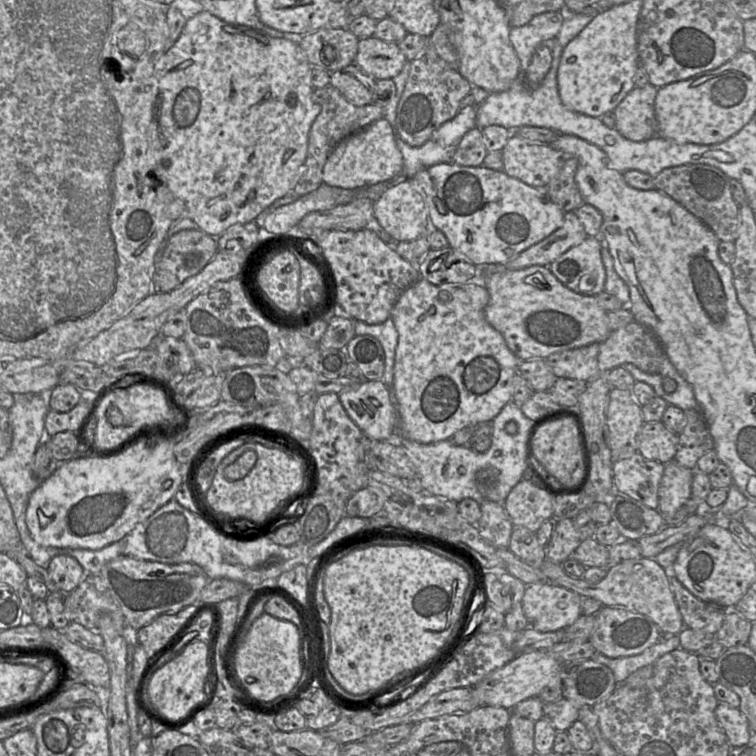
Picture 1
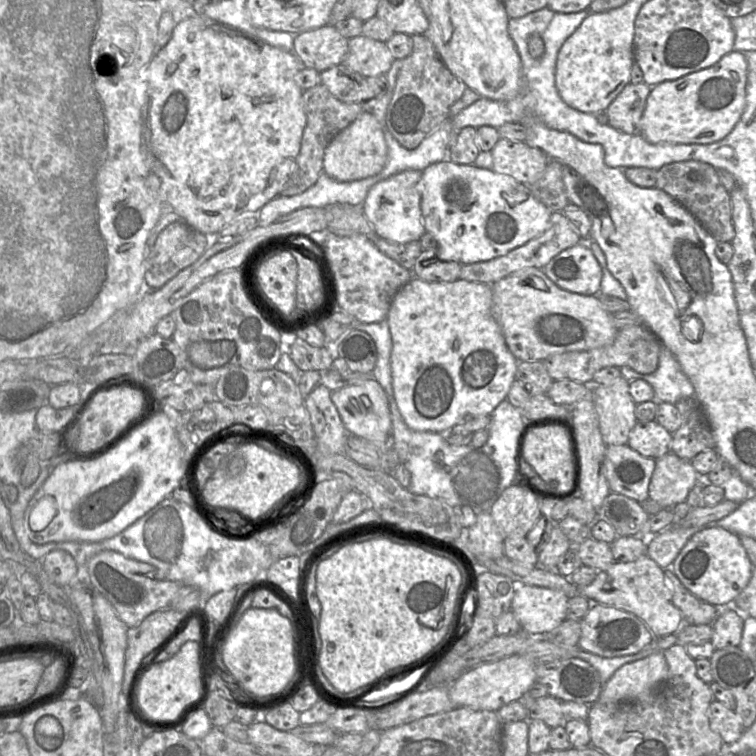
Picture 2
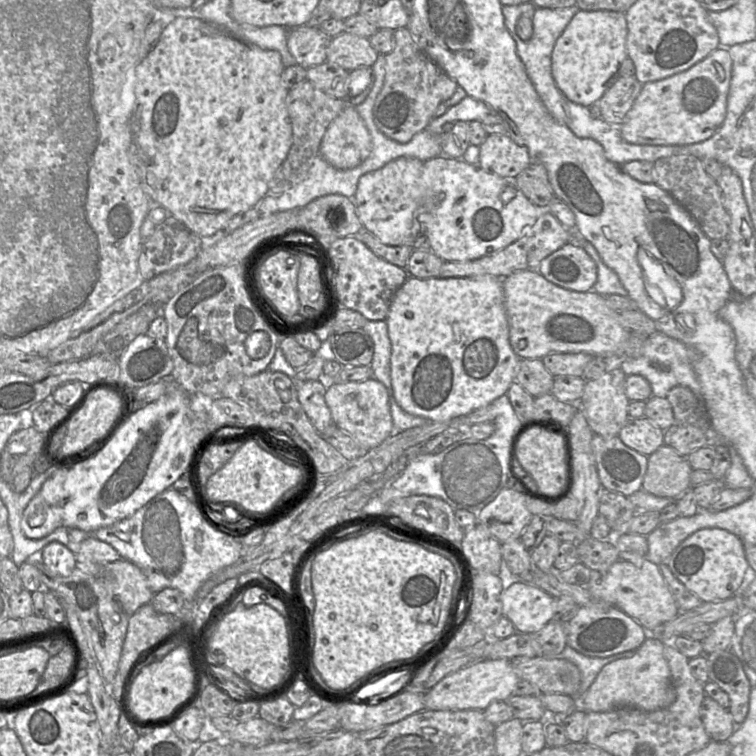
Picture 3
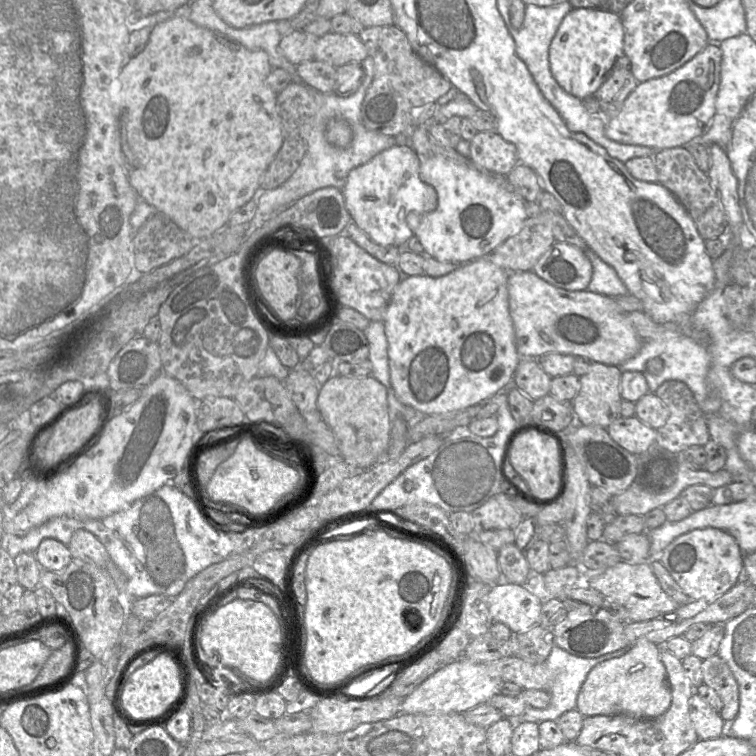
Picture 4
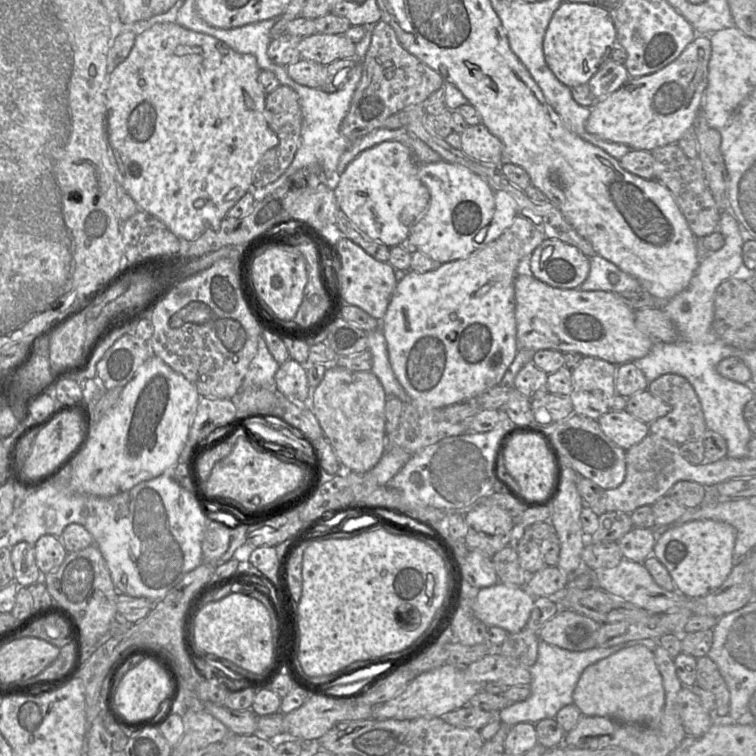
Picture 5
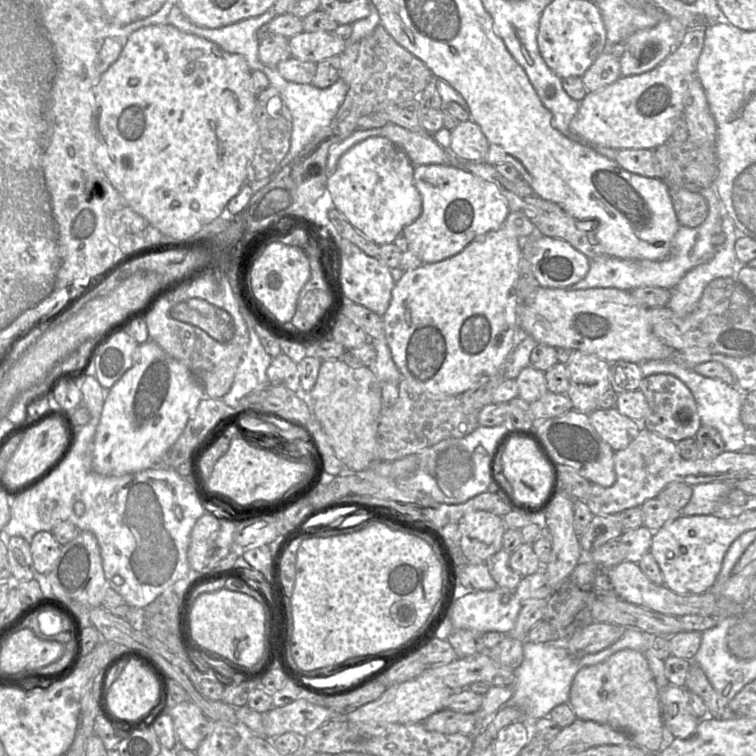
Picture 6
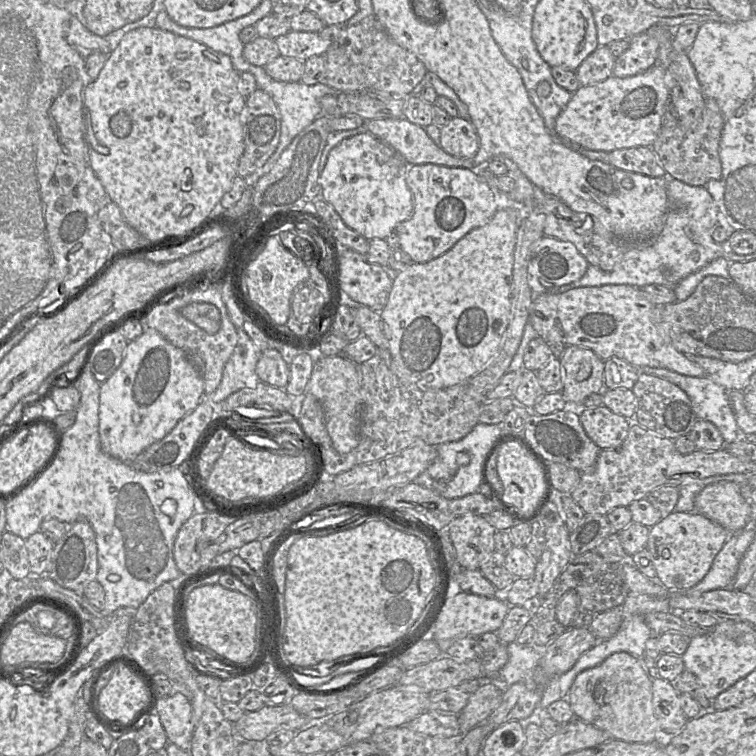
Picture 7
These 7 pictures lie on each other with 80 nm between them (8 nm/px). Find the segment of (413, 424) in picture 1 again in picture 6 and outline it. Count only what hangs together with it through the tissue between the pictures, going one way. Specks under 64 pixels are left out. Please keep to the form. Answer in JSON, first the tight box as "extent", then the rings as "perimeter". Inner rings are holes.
{"extent":[382,226,519,396],"perimeter":[[[502,226],[476,238],[452,257],[404,272],[394,284],[388,309],[382,316],[385,341],[395,365],[412,389],[455,396],[470,389],[482,377],[503,369],[513,348],[517,326],[519,260],[518,239]]]}

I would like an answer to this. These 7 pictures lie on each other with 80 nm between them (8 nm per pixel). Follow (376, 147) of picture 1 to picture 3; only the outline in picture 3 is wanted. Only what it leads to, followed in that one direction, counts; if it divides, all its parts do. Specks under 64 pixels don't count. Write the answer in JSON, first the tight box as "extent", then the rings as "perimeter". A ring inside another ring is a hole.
{"extent":[320,106,370,168],"perimeter":[[[347,106],[327,127],[320,144],[320,156],[335,168],[357,167],[370,154],[370,133],[356,111]]]}

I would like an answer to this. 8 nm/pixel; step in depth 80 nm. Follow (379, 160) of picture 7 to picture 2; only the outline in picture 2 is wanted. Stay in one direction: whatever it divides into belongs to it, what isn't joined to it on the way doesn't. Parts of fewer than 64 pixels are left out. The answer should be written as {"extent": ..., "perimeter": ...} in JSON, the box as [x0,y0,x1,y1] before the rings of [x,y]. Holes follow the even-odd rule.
{"extent":[361,170,426,243],"perimeter":[[[404,170],[369,189],[361,210],[378,236],[396,243],[407,243],[419,240],[426,232],[420,206],[421,176],[422,170]]]}

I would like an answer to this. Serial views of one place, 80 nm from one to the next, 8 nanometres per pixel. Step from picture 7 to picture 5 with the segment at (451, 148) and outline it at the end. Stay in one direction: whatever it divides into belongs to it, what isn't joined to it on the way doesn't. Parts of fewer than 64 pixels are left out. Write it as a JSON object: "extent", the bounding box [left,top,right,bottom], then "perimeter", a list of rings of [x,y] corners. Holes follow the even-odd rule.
{"extent":[460,125,503,166],"perimeter":[[[469,125],[460,133],[461,150],[469,157],[482,163],[501,166],[503,144],[485,125]]]}

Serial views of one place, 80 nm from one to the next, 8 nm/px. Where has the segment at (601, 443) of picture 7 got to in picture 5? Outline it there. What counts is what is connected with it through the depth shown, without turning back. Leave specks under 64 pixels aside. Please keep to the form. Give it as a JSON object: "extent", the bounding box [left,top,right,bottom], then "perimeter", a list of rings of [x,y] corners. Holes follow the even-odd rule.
{"extent":[597,410,649,451],"perimeter":[[[626,410],[609,411],[597,422],[603,433],[625,451],[642,441],[649,433],[649,425]]]}

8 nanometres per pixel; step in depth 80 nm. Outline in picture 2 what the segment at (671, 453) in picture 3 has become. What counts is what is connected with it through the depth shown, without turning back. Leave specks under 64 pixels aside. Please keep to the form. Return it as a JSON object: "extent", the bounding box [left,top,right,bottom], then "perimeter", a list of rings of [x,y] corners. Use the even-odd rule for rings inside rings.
{"extent":[648,451,700,509],"perimeter":[[[672,451],[655,459],[648,495],[663,509],[670,509],[685,502],[700,477],[690,461],[682,459]]]}

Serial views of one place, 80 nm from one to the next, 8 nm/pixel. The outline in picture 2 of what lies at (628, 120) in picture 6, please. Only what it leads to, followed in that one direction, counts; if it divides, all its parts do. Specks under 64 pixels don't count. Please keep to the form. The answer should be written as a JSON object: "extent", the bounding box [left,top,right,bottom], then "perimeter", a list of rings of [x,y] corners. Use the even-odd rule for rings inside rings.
{"extent":[639,51,748,144],"perimeter":[[[731,51],[714,65],[651,87],[639,134],[653,144],[712,144],[725,138],[746,104],[748,66],[741,51]]]}

